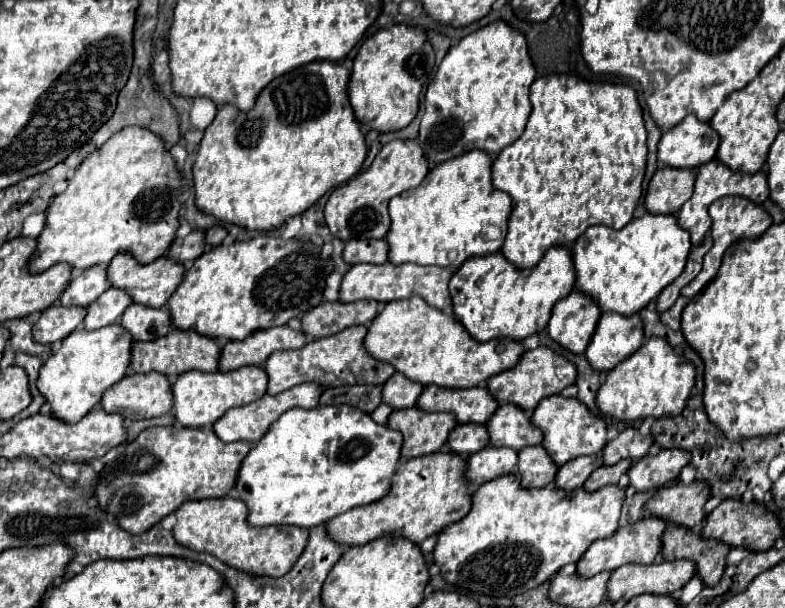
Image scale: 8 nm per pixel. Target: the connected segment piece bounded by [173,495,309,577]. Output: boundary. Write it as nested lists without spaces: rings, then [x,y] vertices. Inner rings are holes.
[[[231,495],[219,499],[187,501],[175,511],[175,515],[177,525],[173,527],[173,535],[179,545],[195,551],[207,551],[219,557],[223,563],[235,569],[243,569],[251,575],[285,575],[297,563],[297,557],[301,557],[309,541],[309,529],[297,529],[295,525],[251,527],[247,523],[249,511],[245,509],[245,503]]]

